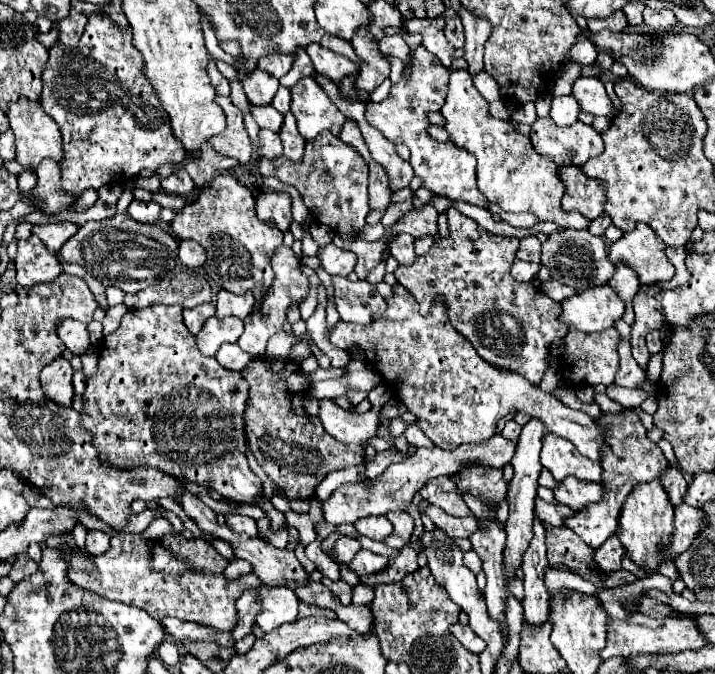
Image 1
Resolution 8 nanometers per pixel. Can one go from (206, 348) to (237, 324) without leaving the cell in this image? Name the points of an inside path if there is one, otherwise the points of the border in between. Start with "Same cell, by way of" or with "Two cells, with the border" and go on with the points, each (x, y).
Same cell, by way of (224, 334)

